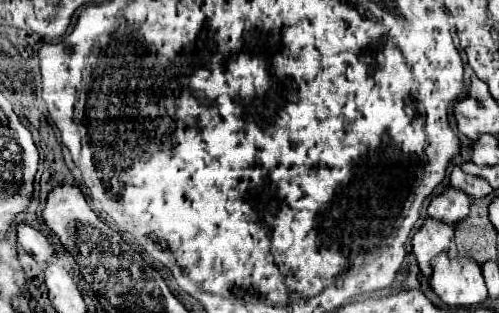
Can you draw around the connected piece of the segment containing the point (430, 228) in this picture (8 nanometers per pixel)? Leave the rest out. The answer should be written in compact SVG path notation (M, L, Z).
M427 216L425 222L421 224L421 228L415 232L413 254L415 254L415 258L419 262L419 268L425 276L431 274L431 260L437 254L447 252L449 258L453 258L457 254L453 234L455 232L453 232L451 224L447 224L443 220L435 220L431 216Z

